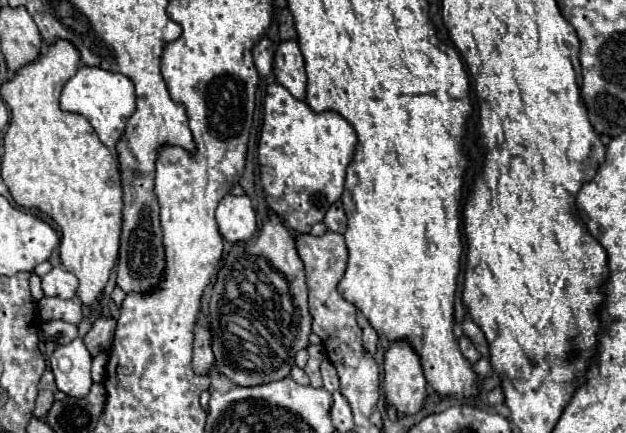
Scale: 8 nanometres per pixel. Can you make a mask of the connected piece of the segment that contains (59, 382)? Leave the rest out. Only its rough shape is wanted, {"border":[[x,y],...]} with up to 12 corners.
{"border":[[100,307],[78,325],[72,343],[56,347],[50,367],[68,397],[90,393],[92,357],[82,337]]}

